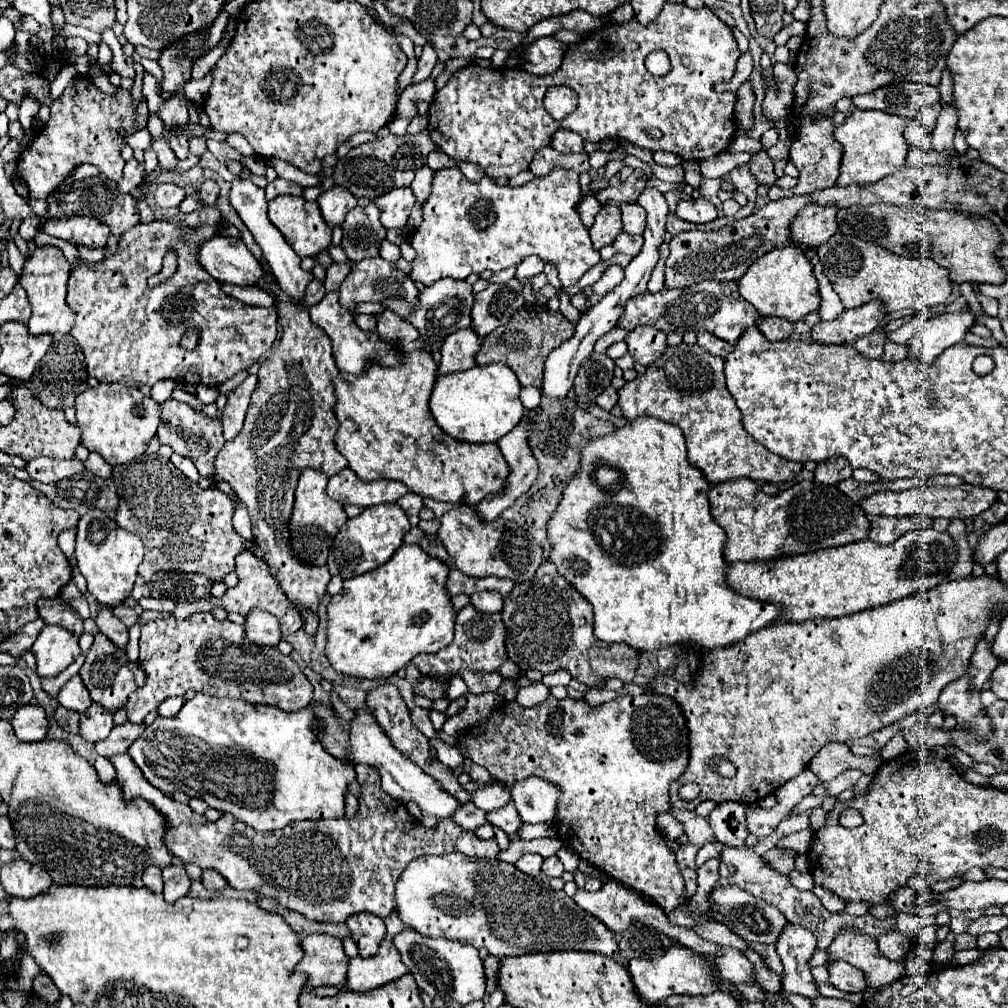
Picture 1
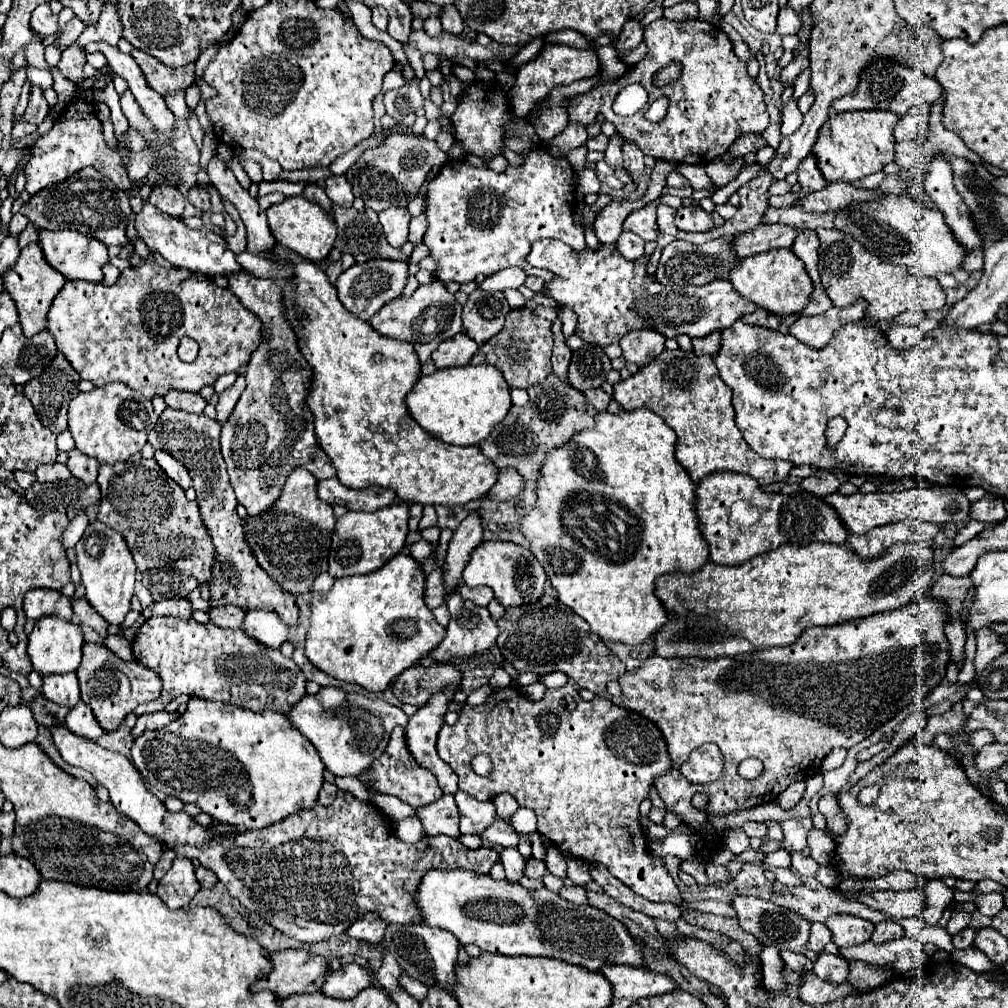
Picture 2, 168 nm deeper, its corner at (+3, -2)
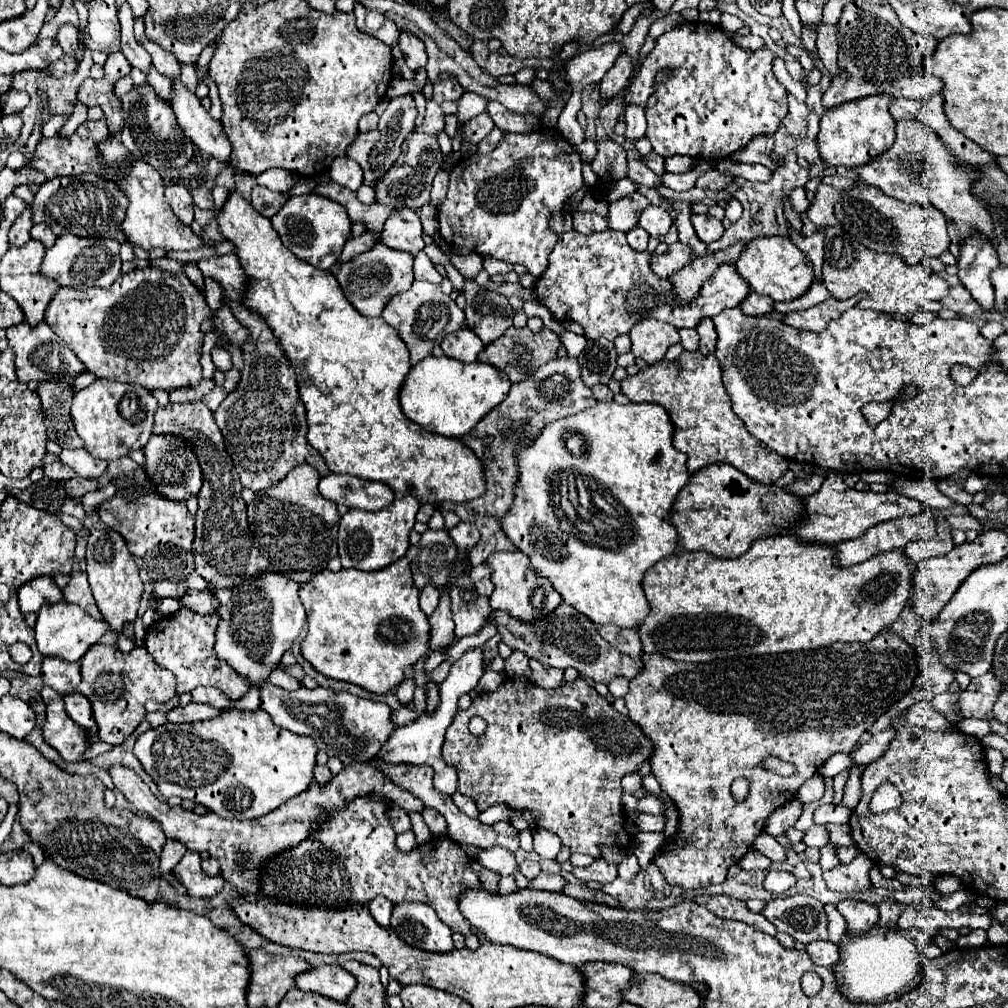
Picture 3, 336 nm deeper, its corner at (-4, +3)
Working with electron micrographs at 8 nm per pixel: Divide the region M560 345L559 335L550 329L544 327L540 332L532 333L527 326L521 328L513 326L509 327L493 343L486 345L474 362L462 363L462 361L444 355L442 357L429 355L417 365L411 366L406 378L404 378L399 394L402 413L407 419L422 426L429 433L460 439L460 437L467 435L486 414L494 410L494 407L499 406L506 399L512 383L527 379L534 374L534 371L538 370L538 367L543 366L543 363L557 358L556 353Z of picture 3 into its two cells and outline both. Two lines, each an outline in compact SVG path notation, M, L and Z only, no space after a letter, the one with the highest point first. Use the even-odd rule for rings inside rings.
M513 326L509 327L493 343L486 345L485 349L478 355L477 360L482 363L489 363L489 365L493 365L493 367L503 371L507 375L508 380L511 383L515 383L533 375L534 371L538 370L538 367L543 366L543 363L557 358L556 353L560 345L559 335L550 329L544 327L540 332L532 333L527 326L521 328Z
M429 355L406 374L399 394L400 408L407 419L429 433L460 439L506 399L511 385L507 375L489 363L462 363L444 355Z

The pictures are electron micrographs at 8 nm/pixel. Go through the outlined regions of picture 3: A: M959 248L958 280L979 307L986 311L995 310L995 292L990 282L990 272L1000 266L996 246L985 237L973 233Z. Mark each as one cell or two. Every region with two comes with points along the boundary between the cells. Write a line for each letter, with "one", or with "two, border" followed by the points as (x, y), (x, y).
A: one

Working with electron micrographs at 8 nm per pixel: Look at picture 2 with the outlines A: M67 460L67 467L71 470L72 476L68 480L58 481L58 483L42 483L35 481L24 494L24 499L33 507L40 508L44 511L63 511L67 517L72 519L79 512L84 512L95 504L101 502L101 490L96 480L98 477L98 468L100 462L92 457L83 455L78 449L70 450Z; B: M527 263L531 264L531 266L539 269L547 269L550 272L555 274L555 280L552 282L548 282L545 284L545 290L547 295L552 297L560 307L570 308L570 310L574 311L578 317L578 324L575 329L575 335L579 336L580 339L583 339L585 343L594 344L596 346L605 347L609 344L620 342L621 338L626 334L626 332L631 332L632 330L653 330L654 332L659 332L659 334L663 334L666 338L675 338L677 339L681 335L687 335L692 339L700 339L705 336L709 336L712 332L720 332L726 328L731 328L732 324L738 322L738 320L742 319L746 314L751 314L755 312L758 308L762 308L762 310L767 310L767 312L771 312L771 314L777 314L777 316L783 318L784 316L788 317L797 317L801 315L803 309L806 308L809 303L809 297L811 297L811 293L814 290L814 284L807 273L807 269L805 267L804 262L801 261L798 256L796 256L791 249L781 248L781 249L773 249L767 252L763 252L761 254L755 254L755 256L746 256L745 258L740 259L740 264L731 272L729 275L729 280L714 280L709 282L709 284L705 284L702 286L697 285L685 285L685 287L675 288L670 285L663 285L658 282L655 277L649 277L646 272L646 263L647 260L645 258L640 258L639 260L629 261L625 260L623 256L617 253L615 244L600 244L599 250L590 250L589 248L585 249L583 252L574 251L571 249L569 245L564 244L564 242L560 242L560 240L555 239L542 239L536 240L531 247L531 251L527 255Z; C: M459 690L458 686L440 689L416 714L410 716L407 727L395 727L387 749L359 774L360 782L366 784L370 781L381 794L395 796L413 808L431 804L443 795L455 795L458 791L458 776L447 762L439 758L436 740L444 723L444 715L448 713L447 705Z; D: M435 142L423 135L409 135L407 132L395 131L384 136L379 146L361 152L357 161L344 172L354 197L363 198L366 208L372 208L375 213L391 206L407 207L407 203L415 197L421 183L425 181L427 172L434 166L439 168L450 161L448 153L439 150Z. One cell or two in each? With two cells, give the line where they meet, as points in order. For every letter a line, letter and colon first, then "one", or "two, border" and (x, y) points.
A: two, border (72, 476), (86, 483), (95, 481)
B: two, border (729, 279), (732, 286), (743, 297), (758, 306)
C: two, border (405, 727), (403, 734), (407, 749), (420, 766), (435, 776), (439, 789), (444, 794)
D: one

